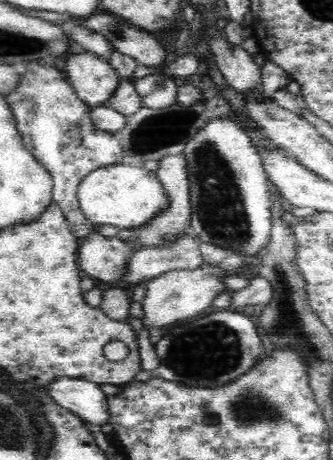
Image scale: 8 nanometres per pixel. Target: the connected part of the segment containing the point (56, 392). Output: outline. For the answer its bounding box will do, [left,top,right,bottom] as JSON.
[48,378,108,430]

